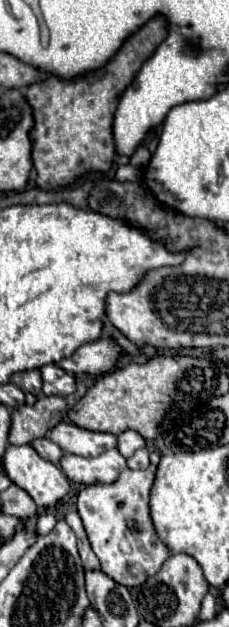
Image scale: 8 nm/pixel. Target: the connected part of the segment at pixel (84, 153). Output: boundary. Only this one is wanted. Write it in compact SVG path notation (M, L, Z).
M153 17L135 35L131 35L103 69L85 77L63 81L55 75L47 75L41 83L33 83L27 89L27 103L33 109L33 169L37 173L35 183L41 189L57 189L71 185L85 173L105 173L111 169L115 157L115 143L111 135L113 113L125 87L133 81L145 59L153 55L157 45L167 37L165 17Z

